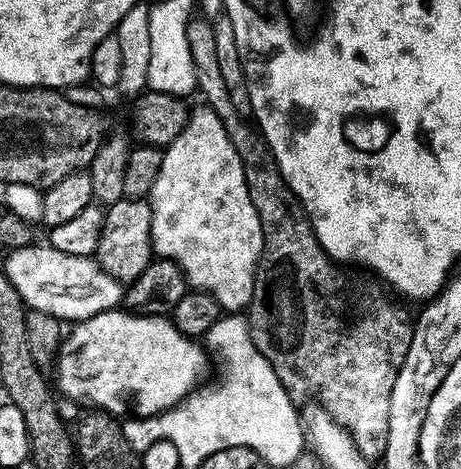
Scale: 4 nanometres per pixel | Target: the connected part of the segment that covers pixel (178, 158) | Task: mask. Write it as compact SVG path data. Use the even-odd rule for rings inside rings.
M202 106L199 110L197 108L191 109L190 119L184 132L180 132L180 136L176 136L176 140L172 140L172 144L163 149L160 176L156 176L156 184L152 184L148 201L152 212L152 244L155 255L159 258L171 258L178 263L178 266L186 273L187 283L194 290L206 291L212 296L216 296L223 311L245 311L254 295L254 277L258 271L258 261L262 258L262 225L260 224L260 216L256 212L256 204L252 204L252 196L248 192L248 184L244 180L244 164L240 160L236 148L232 148L232 140L228 140L224 118L221 118L212 107Z

